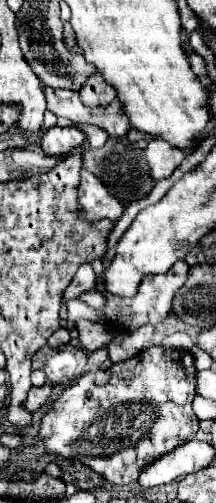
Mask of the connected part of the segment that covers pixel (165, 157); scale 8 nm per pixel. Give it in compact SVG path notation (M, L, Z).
M152 139L148 141L146 149L144 149L146 161L148 161L148 169L150 169L150 177L154 181L170 177L170 173L182 163L184 155L174 149L172 145L160 141L160 139Z

